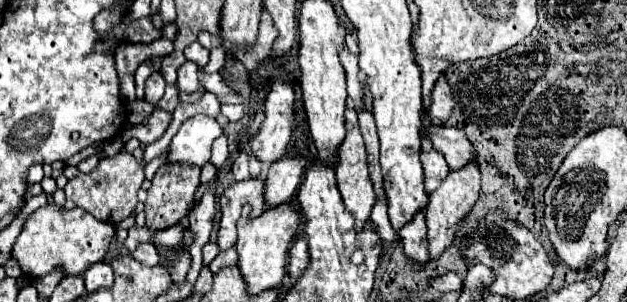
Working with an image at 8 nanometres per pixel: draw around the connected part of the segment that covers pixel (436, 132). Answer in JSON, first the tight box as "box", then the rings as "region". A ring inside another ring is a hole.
{"box":[426,125,474,171],"region":[[[430,125],[426,129],[426,137],[432,141],[432,147],[446,157],[446,163],[452,171],[474,159],[474,147],[470,145],[460,127]]]}

